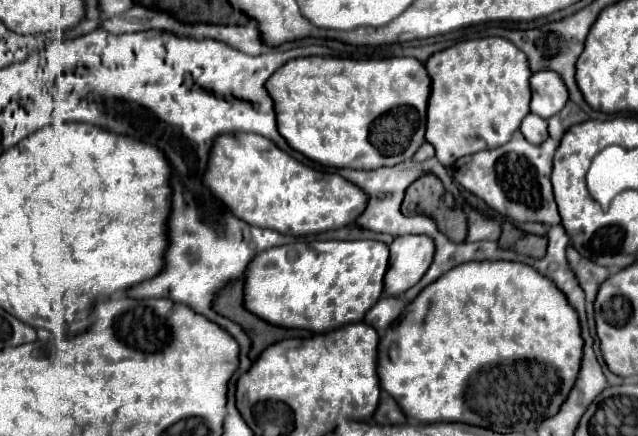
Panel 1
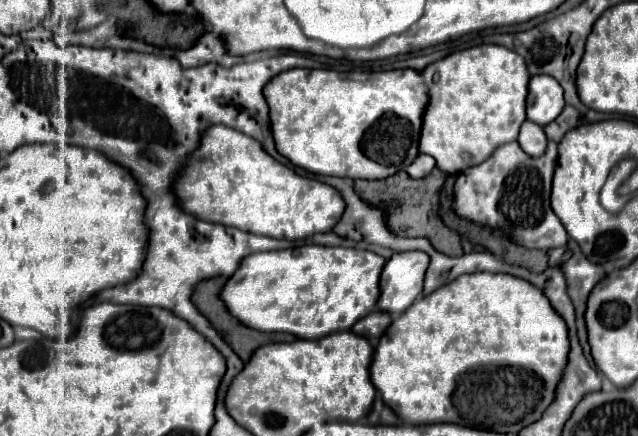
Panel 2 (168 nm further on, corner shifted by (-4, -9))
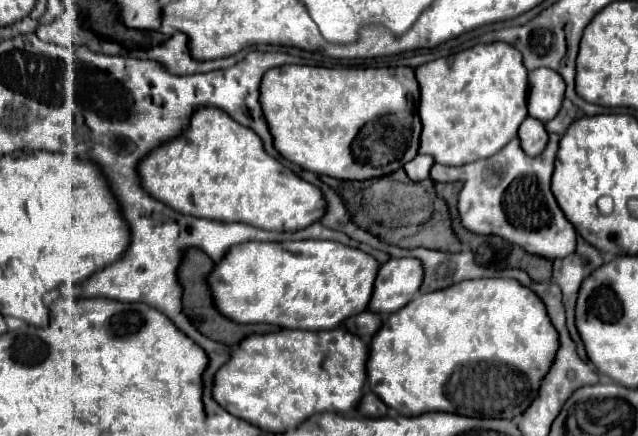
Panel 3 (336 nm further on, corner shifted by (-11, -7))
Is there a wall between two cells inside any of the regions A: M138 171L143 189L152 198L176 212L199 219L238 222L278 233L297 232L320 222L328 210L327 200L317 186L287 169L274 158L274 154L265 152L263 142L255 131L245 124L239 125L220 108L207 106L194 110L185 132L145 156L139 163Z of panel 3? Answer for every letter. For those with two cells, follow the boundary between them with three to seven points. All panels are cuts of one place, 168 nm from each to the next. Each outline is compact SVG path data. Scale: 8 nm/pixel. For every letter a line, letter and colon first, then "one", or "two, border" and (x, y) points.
A: one

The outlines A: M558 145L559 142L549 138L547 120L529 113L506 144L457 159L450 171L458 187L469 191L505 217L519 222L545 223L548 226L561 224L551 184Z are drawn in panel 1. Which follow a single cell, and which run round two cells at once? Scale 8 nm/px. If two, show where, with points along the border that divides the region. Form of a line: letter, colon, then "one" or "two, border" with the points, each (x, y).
A: two, border (520, 130), (521, 134), (534, 144), (549, 138)

